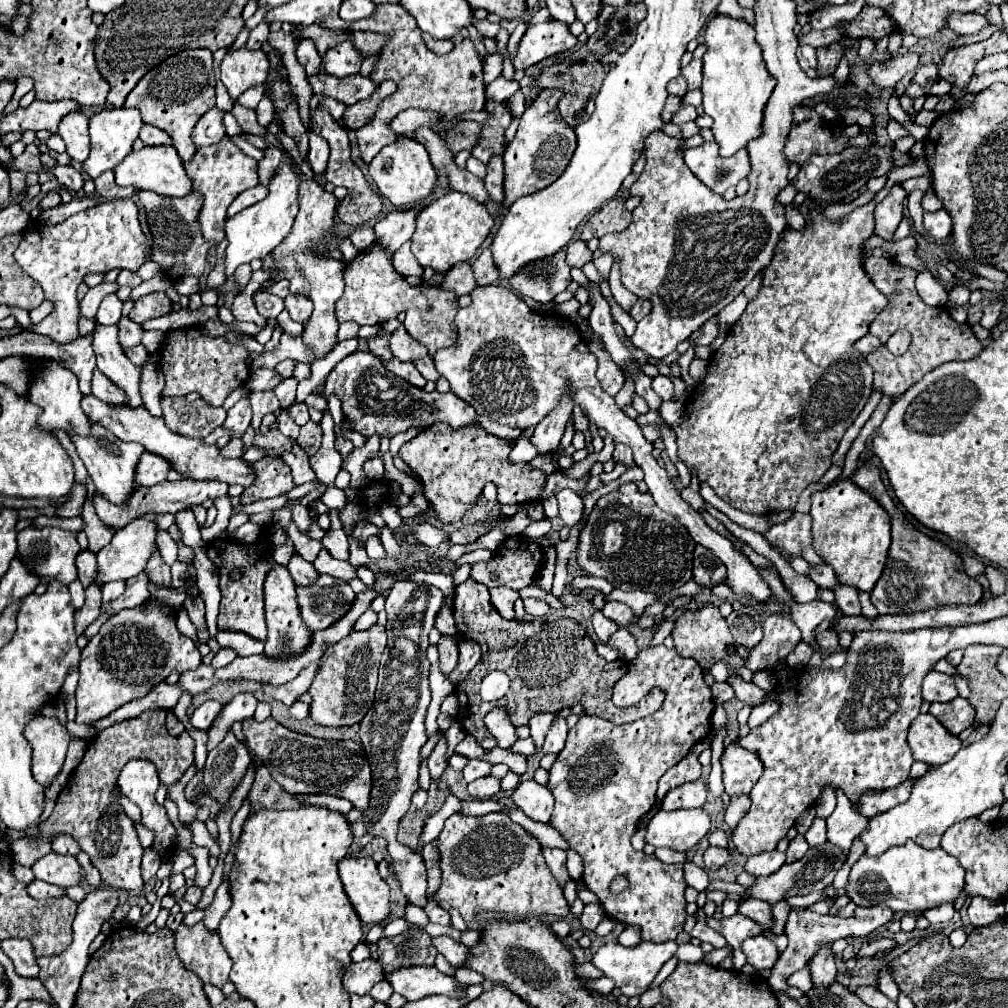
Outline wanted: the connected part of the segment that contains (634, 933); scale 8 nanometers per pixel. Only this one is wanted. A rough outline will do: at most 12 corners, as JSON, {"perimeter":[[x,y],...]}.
{"perimeter":[[627,926],[619,942],[635,946],[641,942],[639,928]]}

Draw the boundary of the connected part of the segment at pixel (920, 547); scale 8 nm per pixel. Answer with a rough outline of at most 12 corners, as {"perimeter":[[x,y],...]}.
{"perimeter":[[873,464],[851,478],[891,516],[871,592],[895,614],[977,604],[959,554],[921,534]]}

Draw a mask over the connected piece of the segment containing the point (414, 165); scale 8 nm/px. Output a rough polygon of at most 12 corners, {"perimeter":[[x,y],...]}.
{"perimeter":[[397,136],[369,164],[395,206],[421,204],[437,174],[423,144]]}

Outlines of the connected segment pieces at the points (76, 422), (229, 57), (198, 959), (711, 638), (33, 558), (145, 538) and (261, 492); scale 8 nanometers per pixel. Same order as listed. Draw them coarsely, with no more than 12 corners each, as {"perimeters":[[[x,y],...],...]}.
{"perimeters":[[[37,358],[29,400],[39,426],[87,436],[89,418],[75,374]],[[229,48],[219,68],[229,96],[265,84],[263,50]],[[203,922],[181,924],[175,950],[185,968],[219,988],[231,958]],[[713,604],[685,610],[675,650],[703,670],[717,660],[739,676],[749,650],[735,644]],[[25,528],[23,564],[39,578],[77,578],[75,532]],[[129,522],[97,552],[95,584],[129,580],[157,552],[157,526]],[[281,458],[251,464],[255,482],[241,504],[281,496],[295,488]]]}

